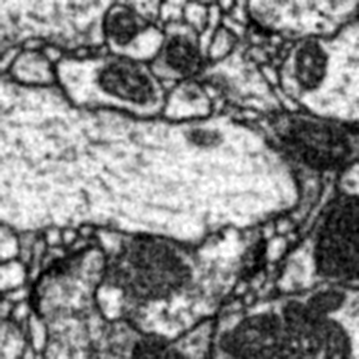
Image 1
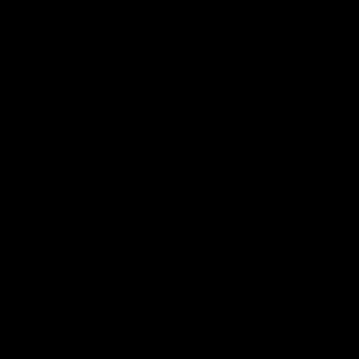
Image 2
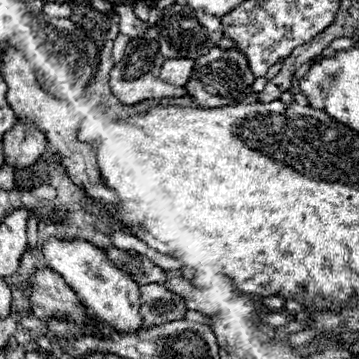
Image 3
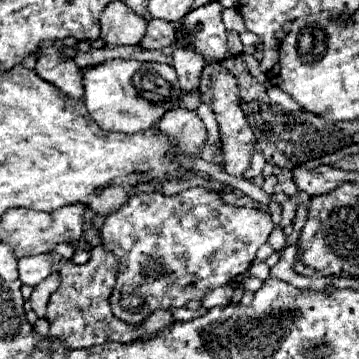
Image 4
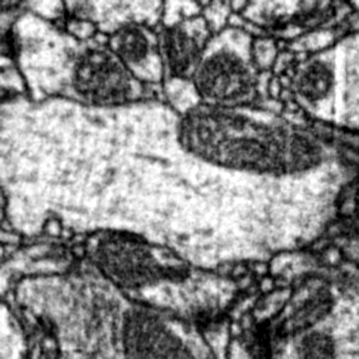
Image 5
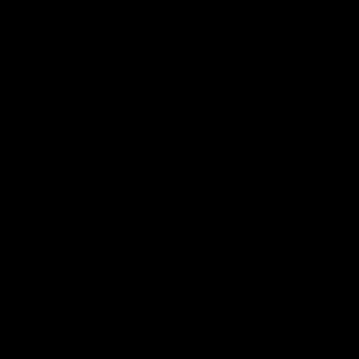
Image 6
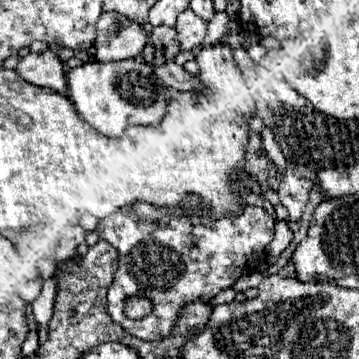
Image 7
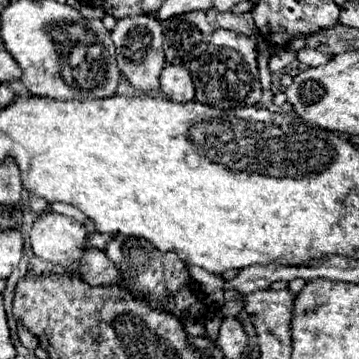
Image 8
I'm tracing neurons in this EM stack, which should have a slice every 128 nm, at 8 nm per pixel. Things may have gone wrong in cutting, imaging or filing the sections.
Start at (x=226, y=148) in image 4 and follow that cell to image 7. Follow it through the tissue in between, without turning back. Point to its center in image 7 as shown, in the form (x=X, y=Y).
(x=226, y=87)

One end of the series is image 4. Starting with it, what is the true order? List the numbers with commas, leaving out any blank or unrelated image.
4, 7, 1, 5, 8, 3

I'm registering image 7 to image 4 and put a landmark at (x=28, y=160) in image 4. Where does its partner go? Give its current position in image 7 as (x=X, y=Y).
(x=24, y=164)

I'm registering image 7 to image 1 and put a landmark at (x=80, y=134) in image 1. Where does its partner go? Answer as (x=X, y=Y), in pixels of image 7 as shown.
(x=76, y=138)

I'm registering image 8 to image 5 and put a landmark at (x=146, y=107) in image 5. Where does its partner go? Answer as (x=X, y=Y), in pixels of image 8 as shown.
(x=135, y=101)

